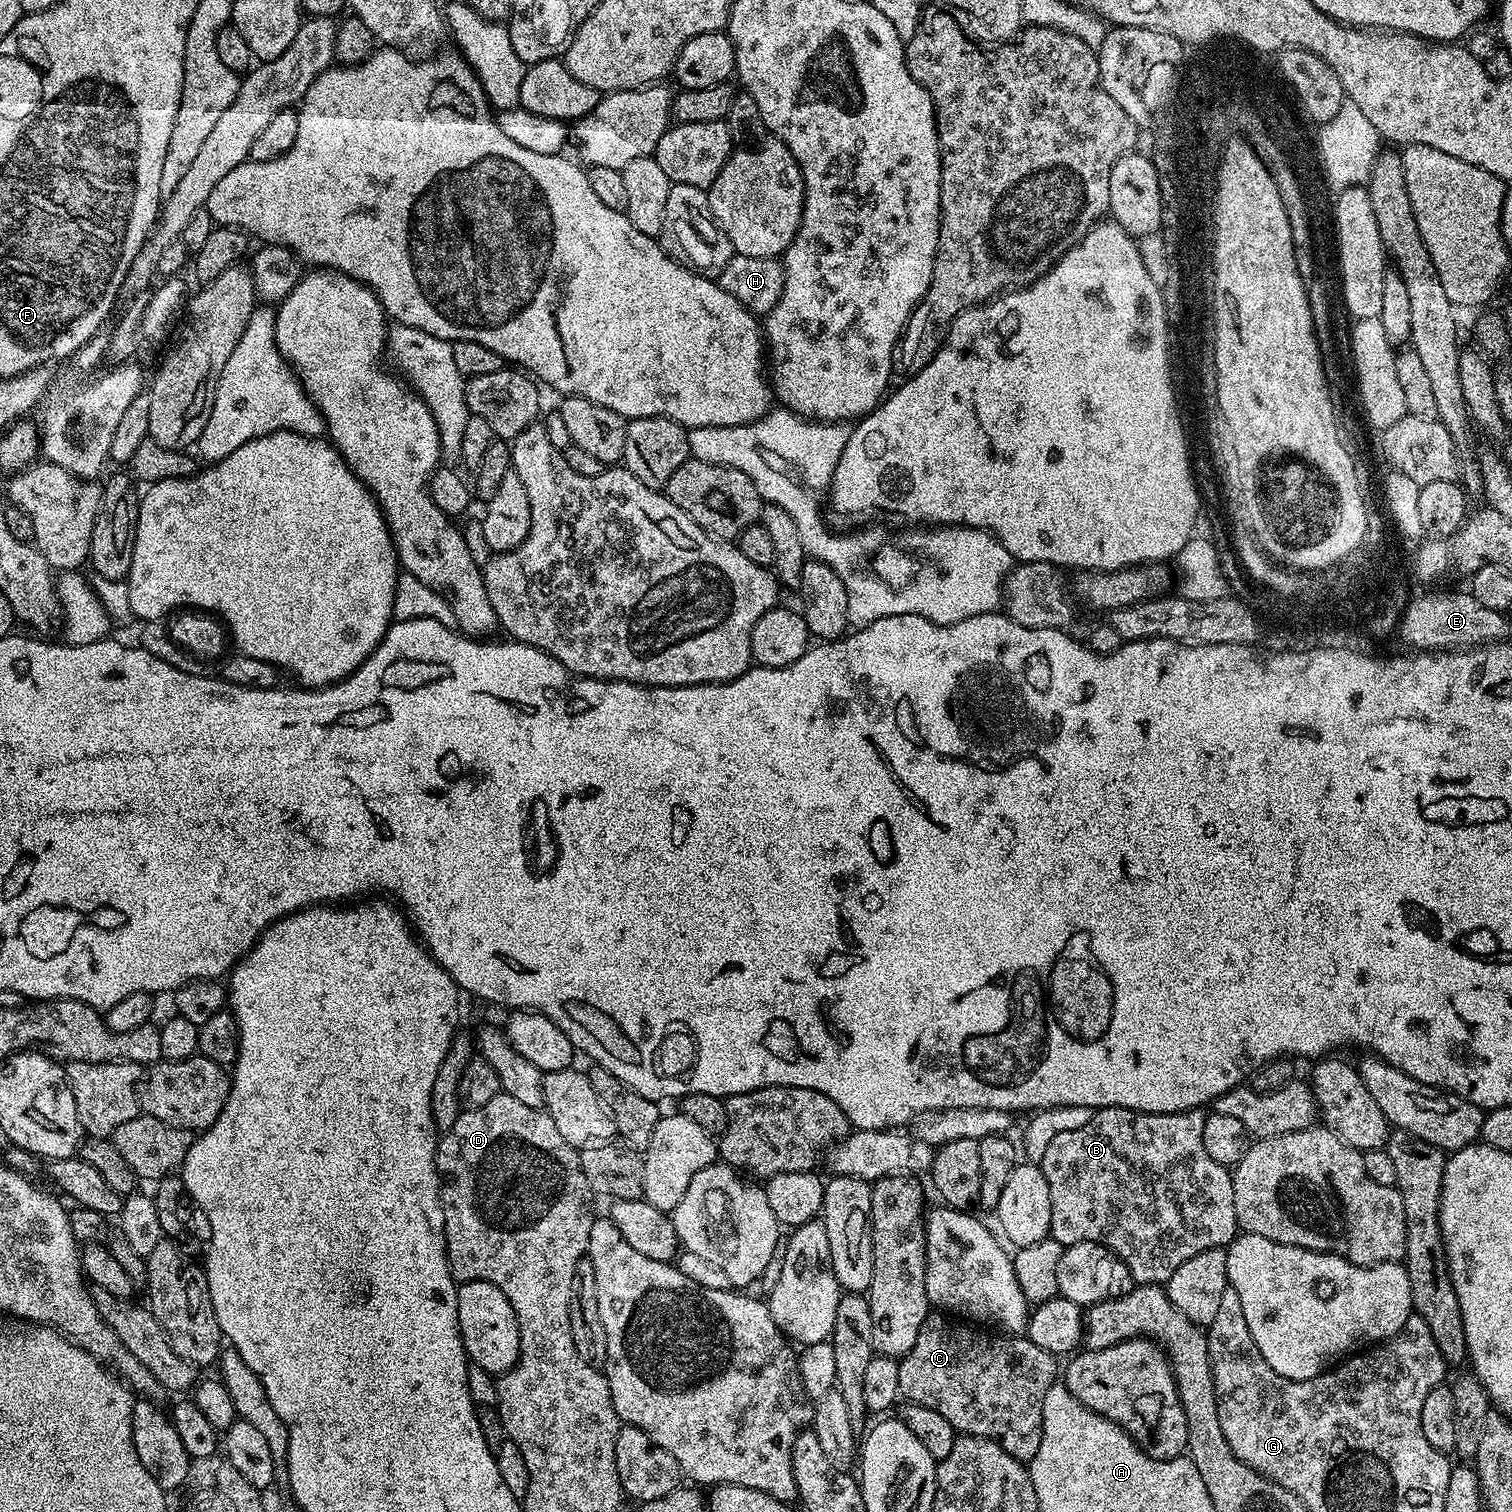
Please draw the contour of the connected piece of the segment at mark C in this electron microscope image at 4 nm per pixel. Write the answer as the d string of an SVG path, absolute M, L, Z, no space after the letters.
M929 1314L918 1330L914 1346L910 1346L907 1354L899 1357L898 1363L900 1396L905 1401L938 1410L938 1414L942 1414L942 1418L946 1418L946 1422L950 1422L957 1433L998 1442L1006 1454L1019 1460L1030 1462L1034 1454L1038 1454L1038 1446L1042 1446L1044 1399L1046 1390L1057 1383L1058 1360L1052 1353L1042 1350L1042 1346L1034 1346L1027 1335L997 1334L944 1314Z

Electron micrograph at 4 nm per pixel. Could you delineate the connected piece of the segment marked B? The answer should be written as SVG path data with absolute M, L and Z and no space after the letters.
M1101 1108L1093 1111L1090 1122L1078 1130L1063 1130L1050 1141L1050 1146L1043 1154L1039 1165L1046 1178L1046 1186L1050 1186L1050 1236L1051 1239L1065 1246L1078 1242L1094 1242L1104 1244L1111 1252L1116 1252L1126 1262L1133 1281L1137 1285L1167 1285L1168 1279L1186 1262L1194 1258L1194 1254L1202 1254L1202 1250L1223 1248L1232 1243L1238 1235L1236 1211L1234 1210L1234 1186L1232 1172L1225 1165L1214 1162L1210 1154L1206 1154L1206 1146L1202 1146L1202 1126L1205 1113L1200 1108L1191 1108L1189 1112L1135 1112L1129 1108Z

